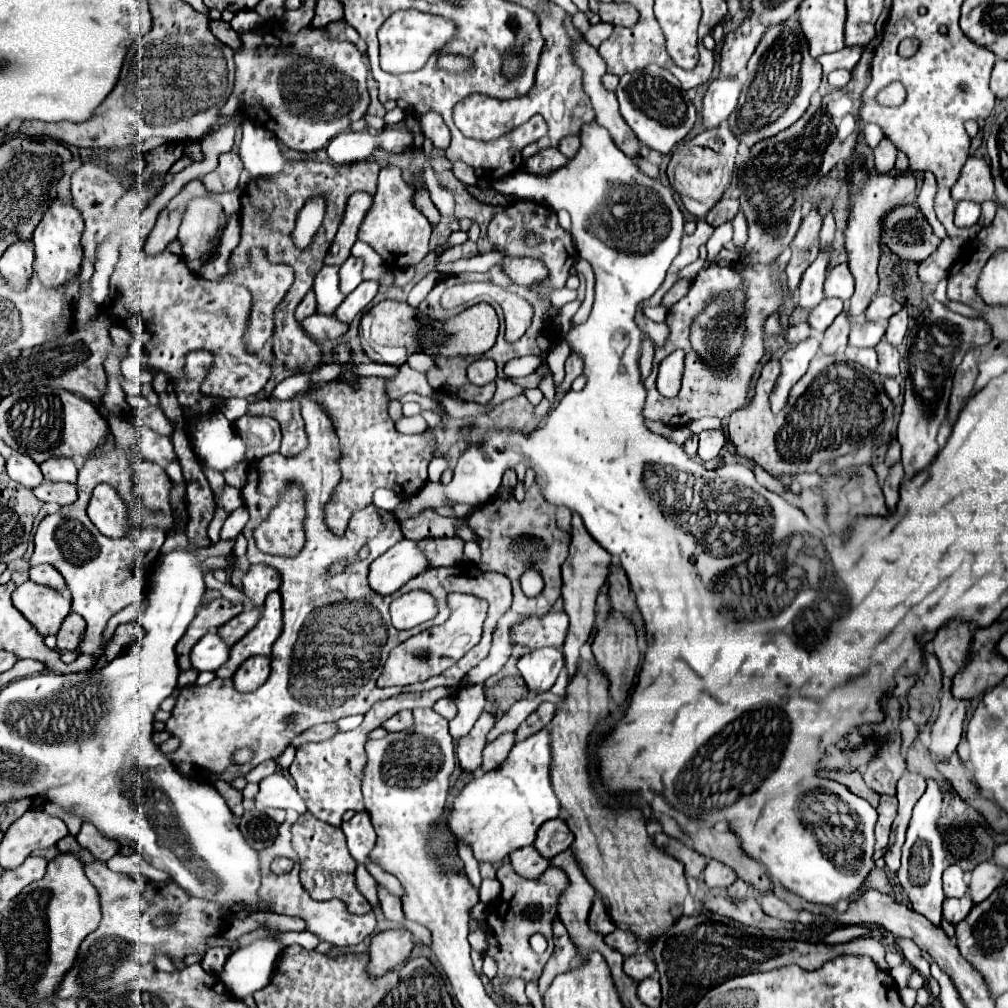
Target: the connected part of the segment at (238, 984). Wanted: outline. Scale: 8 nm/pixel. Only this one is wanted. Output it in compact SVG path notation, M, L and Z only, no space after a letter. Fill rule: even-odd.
M260 939L248 947L236 949L228 955L222 967L222 983L226 983L228 991L238 999L252 995L270 983L274 963L278 961L282 949L284 947L276 939Z

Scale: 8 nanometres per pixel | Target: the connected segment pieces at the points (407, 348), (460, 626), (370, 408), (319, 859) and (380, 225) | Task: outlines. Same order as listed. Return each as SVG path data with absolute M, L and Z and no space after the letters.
M380 301L368 313L364 313L358 329L358 337L364 353L374 363L386 363L386 351L392 357L394 365L404 365L408 355L416 351L424 351L428 355L478 355L486 353L498 335L498 317L496 311L488 303L478 303L474 307L464 309L456 317L446 323L434 323L426 319L418 309L400 301Z
M450 593L446 603L450 609L450 617L446 623L442 623L438 627L430 627L430 629L410 637L408 641L400 643L396 649L392 649L392 653L384 665L384 671L378 677L378 687L410 685L410 683L426 681L428 677L440 675L480 641L482 623L486 619L486 611L488 611L486 601L478 599L474 595L466 595L466 593Z
M358 377L350 383L328 381L318 383L304 395L328 413L340 439L340 471L342 479L334 489L332 501L326 503L324 519L334 535L346 531L348 519L354 511L372 505L372 493L380 487L396 491L400 497L414 495L426 483L426 467L432 461L434 437L430 431L422 435L402 435L396 431L388 415L390 397L384 389L384 377Z
M306 811L294 821L290 831L292 831L294 851L298 853L298 859L300 859L300 883L312 899L328 901L336 897L354 915L366 915L368 911L372 911L372 905L356 889L356 883L354 883L356 861L346 847L346 837L340 827L324 823L316 819L310 811Z
M386 165L380 169L378 177L378 191L374 195L372 207L366 213L358 239L368 243L382 259L386 261L388 267L410 267L418 265L430 251L428 241L432 233L430 221L412 205L412 193L414 189L402 179L402 171L396 165Z

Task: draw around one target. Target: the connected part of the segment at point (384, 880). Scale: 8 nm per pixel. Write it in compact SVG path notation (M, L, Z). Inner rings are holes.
M368 863L368 871L372 873L372 877L382 885L382 887L386 887L392 895L396 895L396 897L404 897L404 893L402 893L402 887L400 887L400 881L394 877L394 875L390 875L390 873L384 873L380 867L376 867L374 863Z

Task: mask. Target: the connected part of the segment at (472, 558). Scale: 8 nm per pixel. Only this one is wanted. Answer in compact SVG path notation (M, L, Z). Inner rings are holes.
M466 541L464 543L464 551L462 560L464 562L471 562L478 564L481 558L481 550L476 543L472 543L472 541Z

